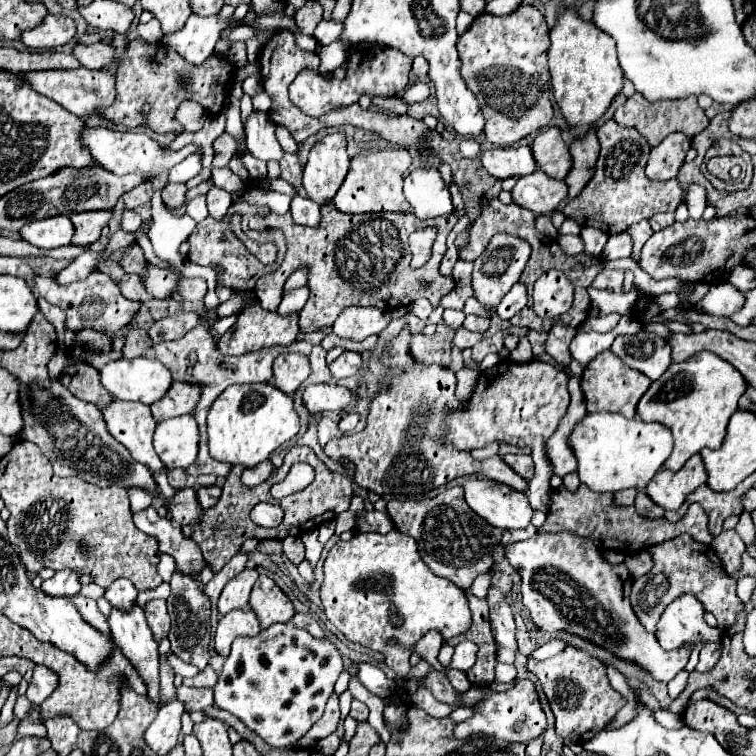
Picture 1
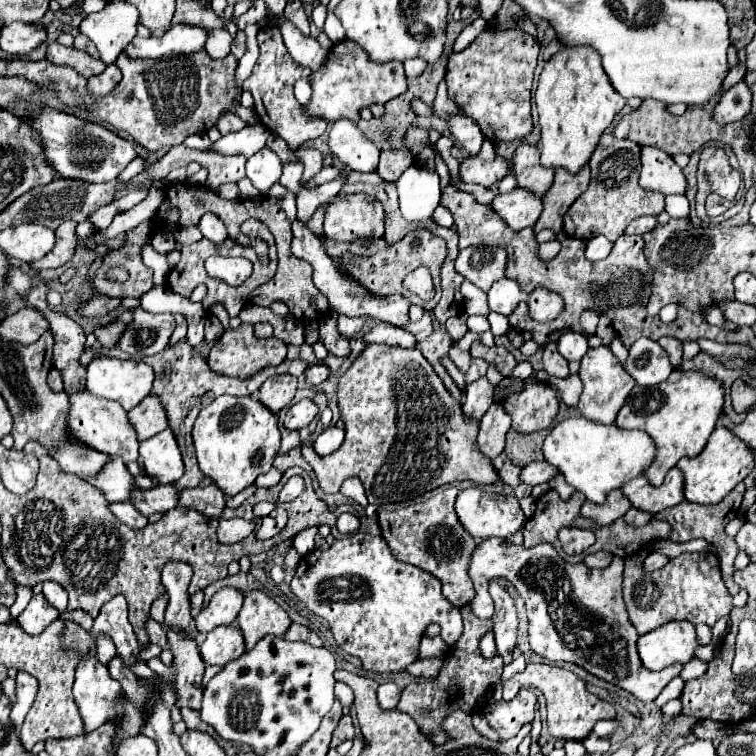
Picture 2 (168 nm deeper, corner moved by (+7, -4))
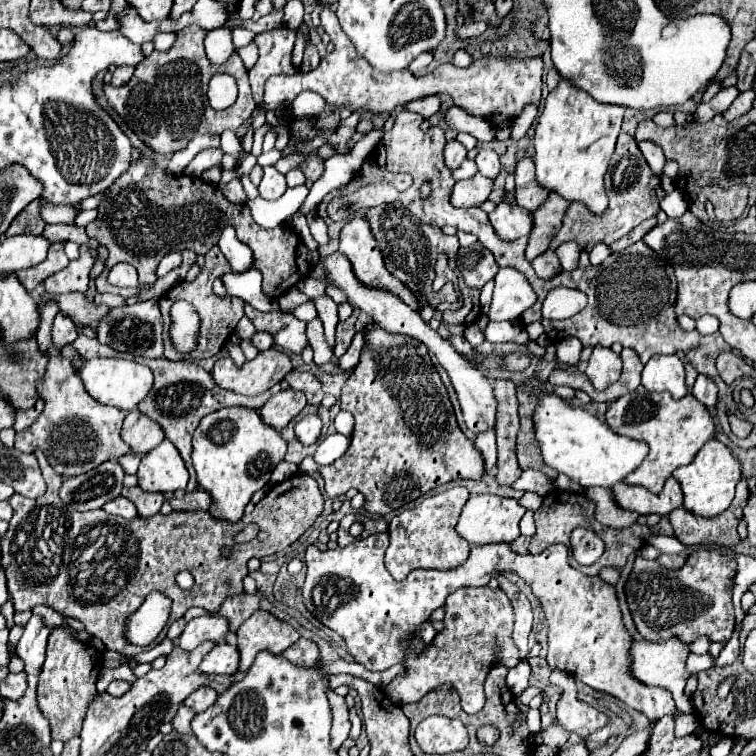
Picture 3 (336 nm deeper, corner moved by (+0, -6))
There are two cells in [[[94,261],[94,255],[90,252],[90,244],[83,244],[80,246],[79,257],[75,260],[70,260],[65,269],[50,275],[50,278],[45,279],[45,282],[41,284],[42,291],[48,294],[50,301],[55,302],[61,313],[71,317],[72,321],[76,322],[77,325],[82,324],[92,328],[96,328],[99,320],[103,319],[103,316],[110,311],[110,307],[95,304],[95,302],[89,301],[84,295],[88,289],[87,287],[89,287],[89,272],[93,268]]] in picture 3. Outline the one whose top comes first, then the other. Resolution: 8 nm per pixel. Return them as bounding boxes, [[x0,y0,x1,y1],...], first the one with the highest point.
[[42,244,94,298],[50,293,110,328]]

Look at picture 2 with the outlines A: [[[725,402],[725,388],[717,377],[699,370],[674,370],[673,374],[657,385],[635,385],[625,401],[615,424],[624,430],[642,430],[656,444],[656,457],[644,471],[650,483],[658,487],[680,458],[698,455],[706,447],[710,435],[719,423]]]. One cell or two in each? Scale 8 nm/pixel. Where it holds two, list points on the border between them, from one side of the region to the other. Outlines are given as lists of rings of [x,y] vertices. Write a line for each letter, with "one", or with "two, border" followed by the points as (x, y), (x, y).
A: one

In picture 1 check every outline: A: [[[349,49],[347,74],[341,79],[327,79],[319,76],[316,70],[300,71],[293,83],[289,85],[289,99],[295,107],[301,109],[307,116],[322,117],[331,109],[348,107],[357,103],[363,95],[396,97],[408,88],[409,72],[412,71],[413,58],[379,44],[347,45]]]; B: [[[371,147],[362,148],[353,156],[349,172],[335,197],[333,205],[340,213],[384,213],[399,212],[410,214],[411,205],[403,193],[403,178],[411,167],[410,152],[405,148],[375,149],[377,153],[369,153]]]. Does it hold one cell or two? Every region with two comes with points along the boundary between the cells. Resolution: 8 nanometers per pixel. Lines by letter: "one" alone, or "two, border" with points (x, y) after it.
A: one
B: one

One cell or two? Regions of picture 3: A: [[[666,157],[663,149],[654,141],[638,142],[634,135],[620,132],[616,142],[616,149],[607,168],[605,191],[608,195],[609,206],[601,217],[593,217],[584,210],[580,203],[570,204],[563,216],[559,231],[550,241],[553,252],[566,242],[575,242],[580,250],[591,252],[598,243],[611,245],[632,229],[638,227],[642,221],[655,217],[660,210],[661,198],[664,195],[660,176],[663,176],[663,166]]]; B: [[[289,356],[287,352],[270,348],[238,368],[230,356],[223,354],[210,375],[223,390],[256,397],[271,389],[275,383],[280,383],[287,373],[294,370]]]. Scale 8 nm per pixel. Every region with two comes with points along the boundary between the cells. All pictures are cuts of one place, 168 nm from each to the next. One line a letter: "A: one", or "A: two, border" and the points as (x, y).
A: two, border (638, 142), (638, 149), (648, 166), (659, 176)
B: one

